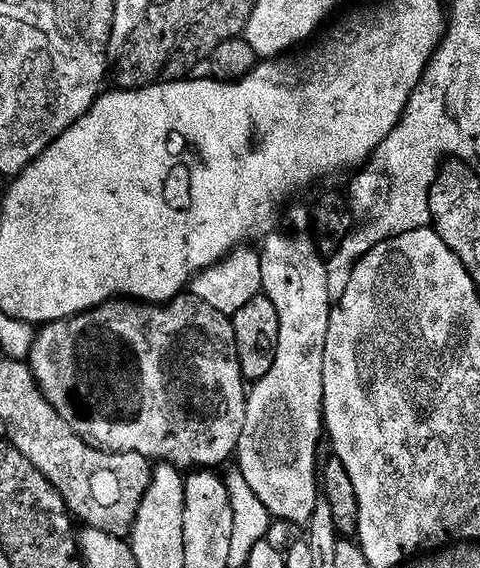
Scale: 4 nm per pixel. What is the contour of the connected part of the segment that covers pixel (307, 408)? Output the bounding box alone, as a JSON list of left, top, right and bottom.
[234,231,334,526]

